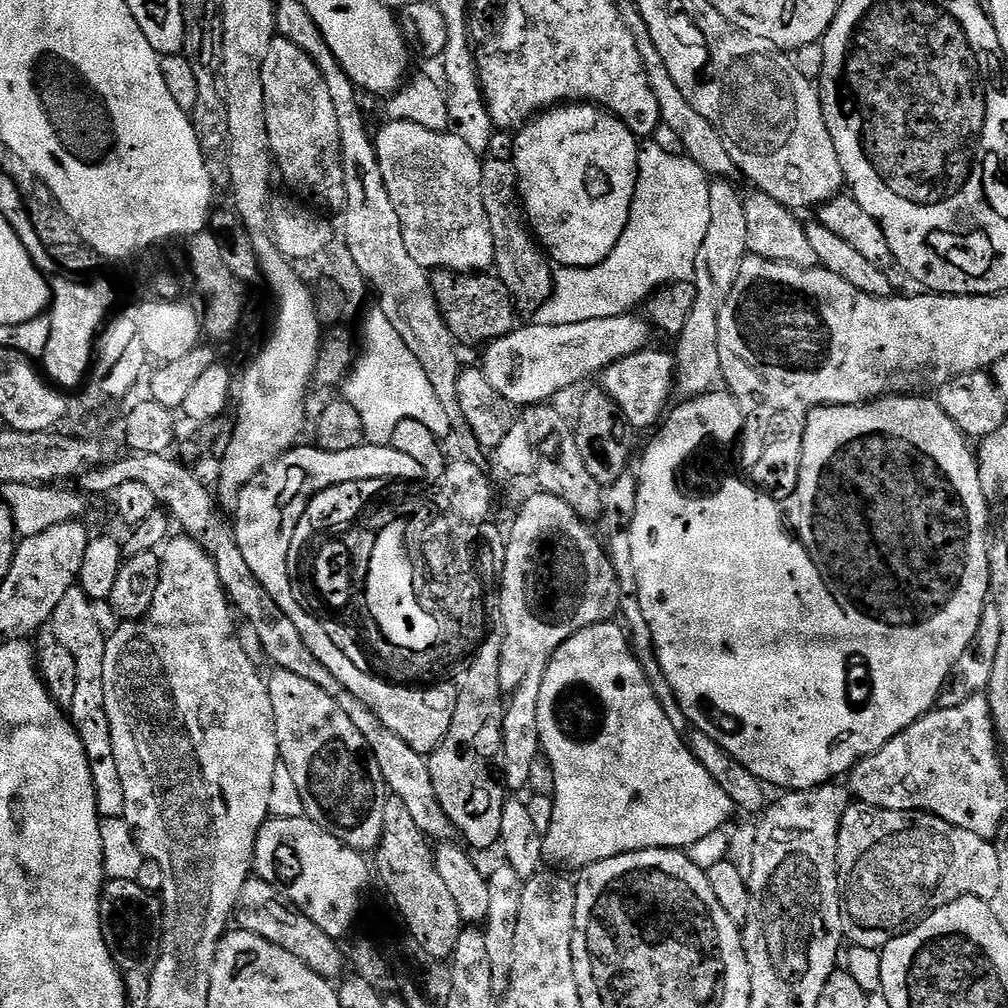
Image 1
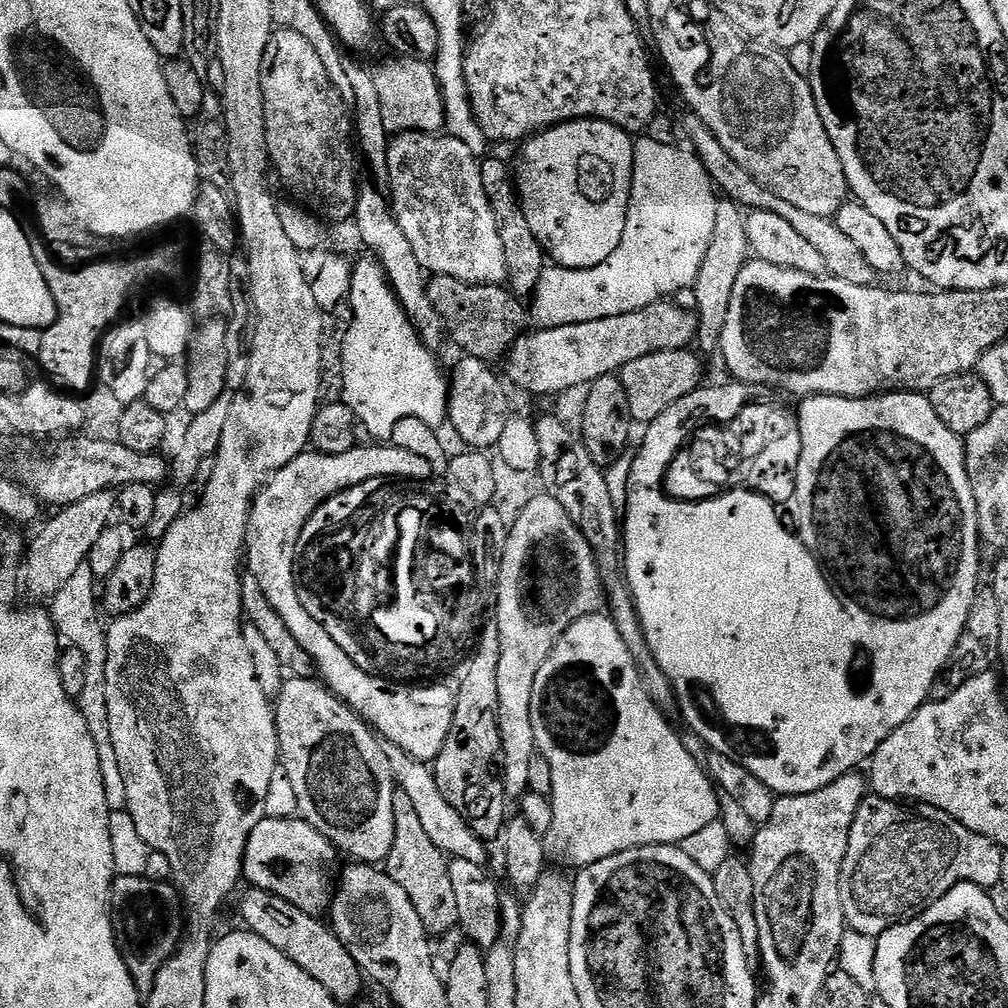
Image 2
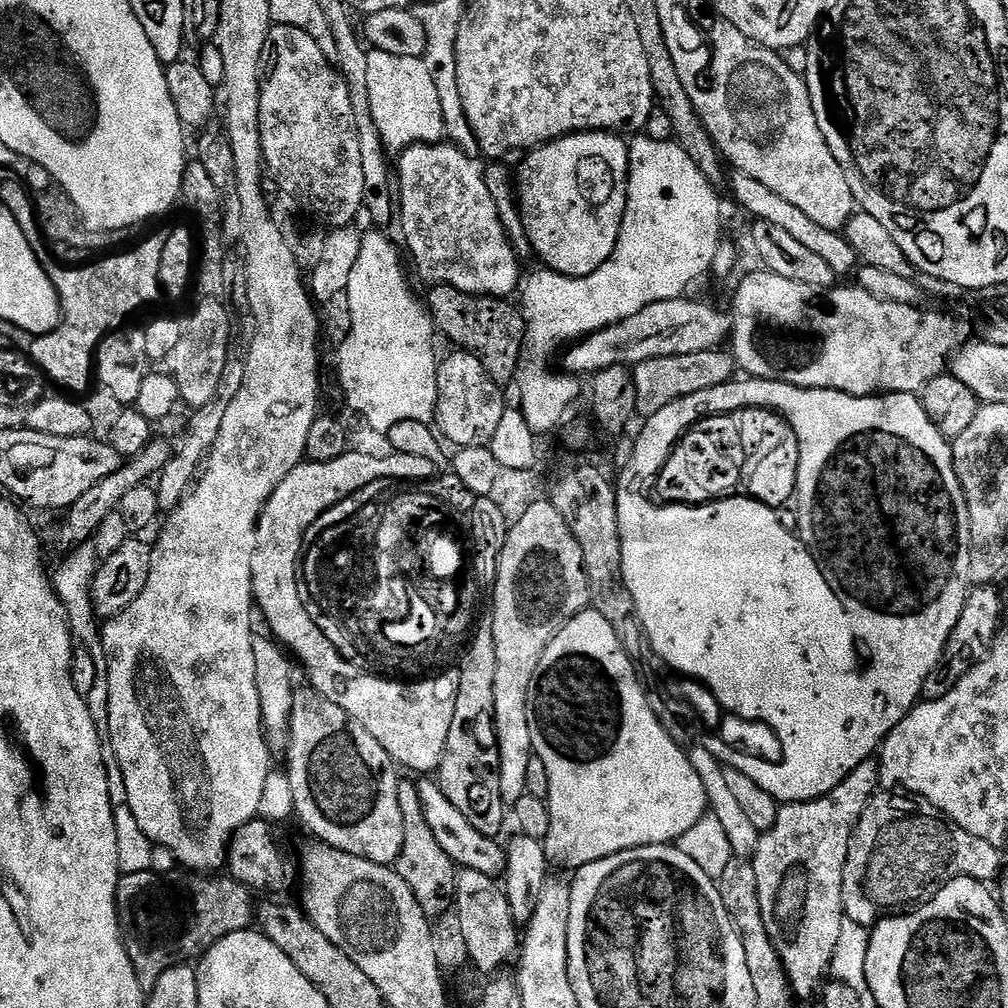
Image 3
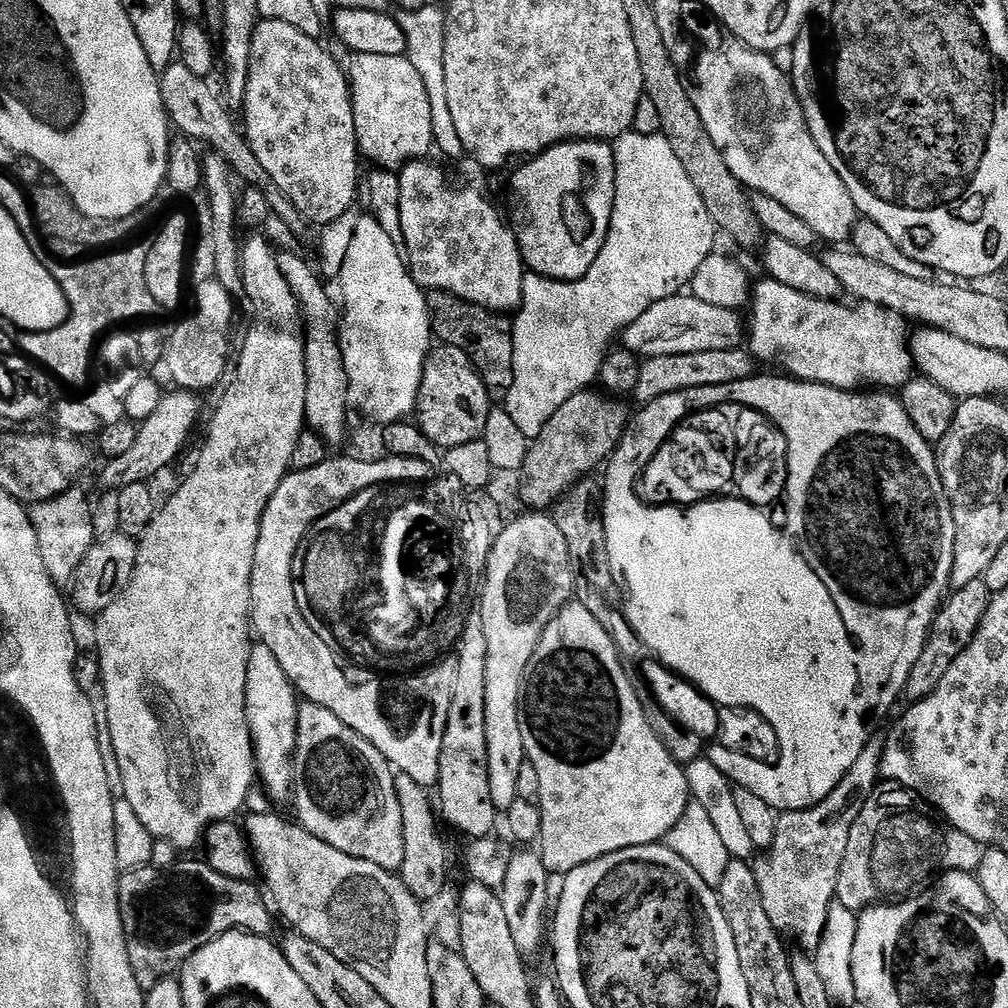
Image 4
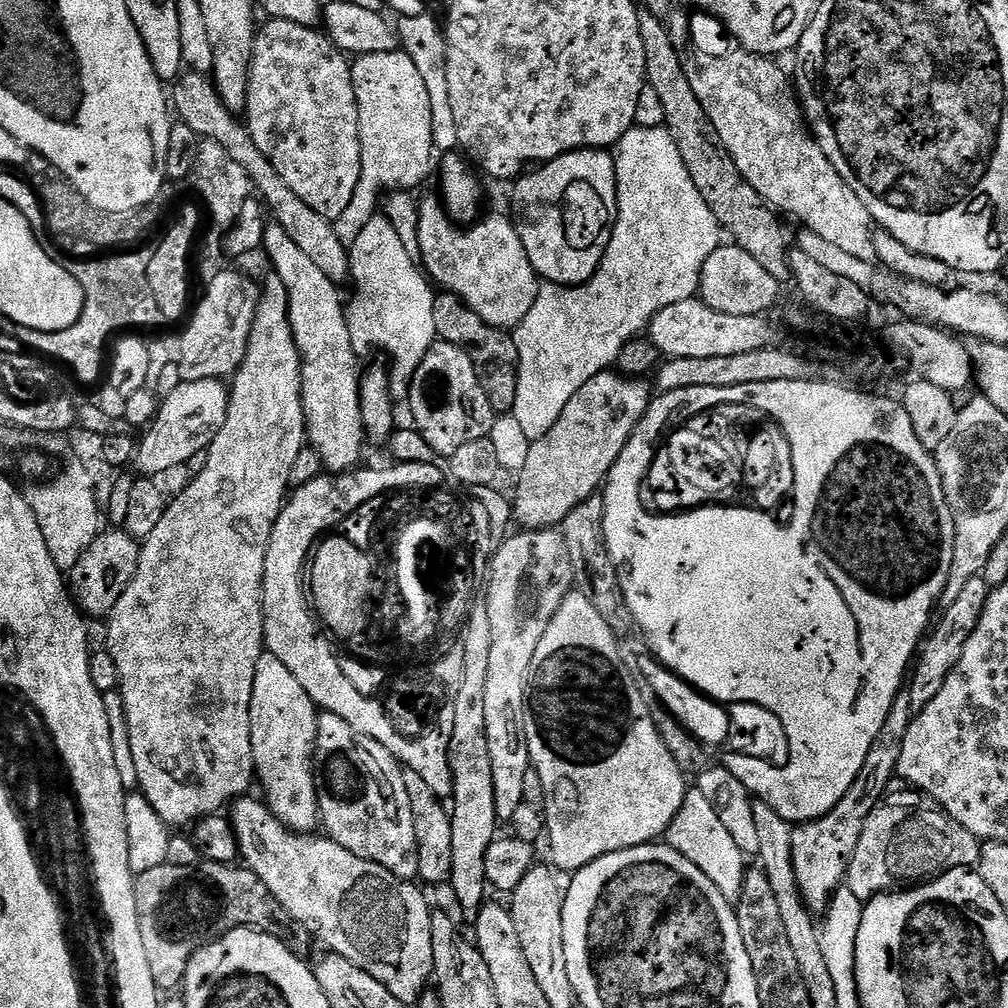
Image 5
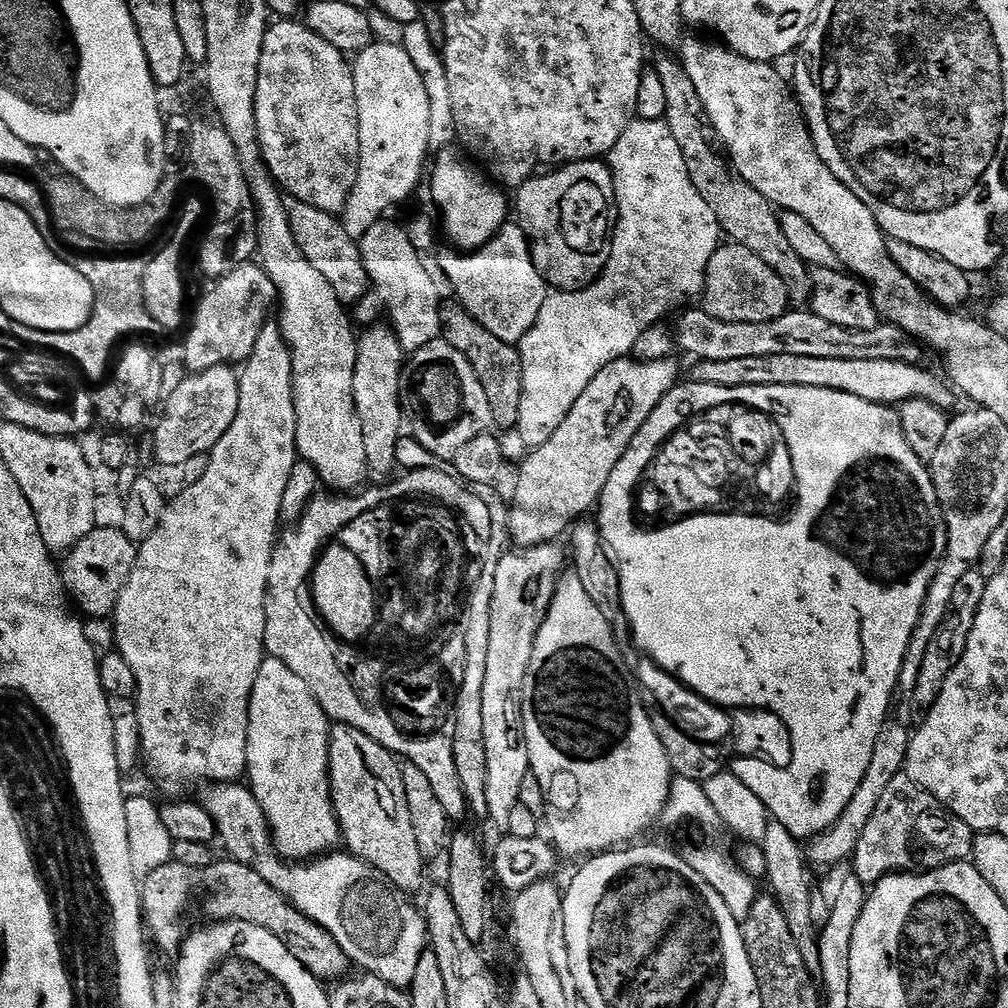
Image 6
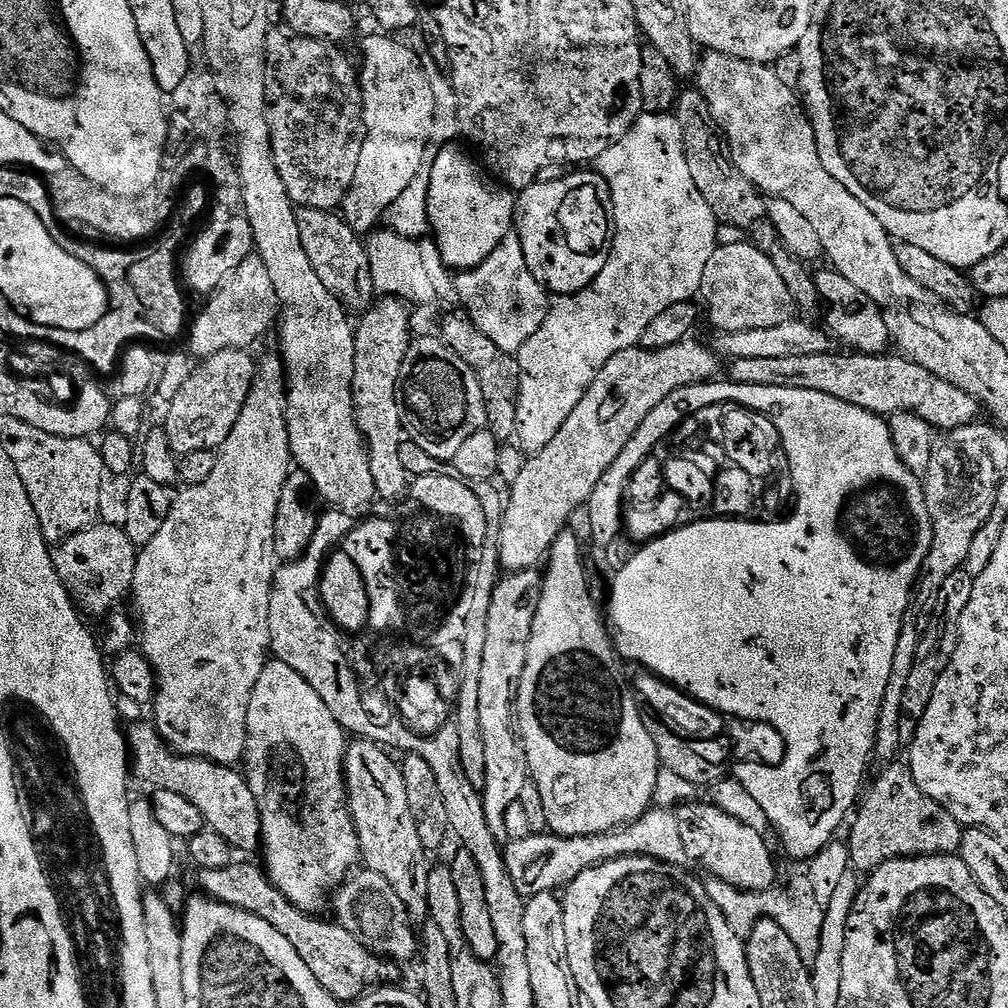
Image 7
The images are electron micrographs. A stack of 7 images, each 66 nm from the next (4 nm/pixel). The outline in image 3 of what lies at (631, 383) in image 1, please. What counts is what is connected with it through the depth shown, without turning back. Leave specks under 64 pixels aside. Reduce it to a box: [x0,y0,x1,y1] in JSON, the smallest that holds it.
[632,348,737,418]

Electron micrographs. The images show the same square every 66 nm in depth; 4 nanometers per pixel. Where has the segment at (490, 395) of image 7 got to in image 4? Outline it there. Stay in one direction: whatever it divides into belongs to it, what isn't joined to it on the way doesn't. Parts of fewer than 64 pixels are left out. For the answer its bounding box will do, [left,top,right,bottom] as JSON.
[428,291,516,389]

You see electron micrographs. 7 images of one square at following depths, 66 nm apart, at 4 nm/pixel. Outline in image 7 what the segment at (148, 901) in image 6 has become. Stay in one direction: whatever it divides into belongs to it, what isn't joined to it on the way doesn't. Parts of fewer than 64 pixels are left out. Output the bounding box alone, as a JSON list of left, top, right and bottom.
[199,862,401,1002]

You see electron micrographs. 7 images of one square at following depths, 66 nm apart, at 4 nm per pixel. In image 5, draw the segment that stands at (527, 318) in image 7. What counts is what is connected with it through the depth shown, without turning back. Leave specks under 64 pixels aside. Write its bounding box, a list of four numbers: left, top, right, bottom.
[418,195,540,330]

